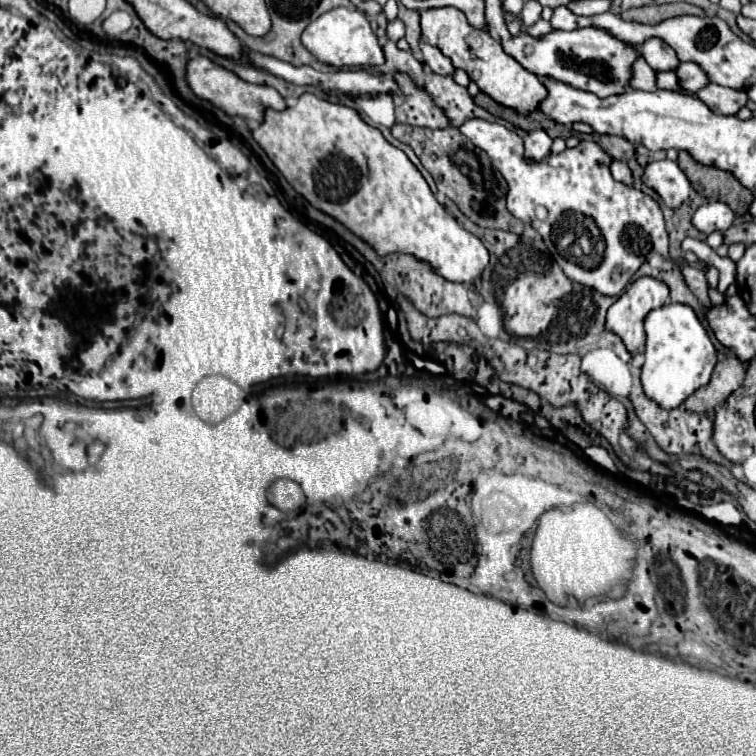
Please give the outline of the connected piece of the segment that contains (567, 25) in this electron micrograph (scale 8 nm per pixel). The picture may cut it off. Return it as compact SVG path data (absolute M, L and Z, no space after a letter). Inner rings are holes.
M557 7L553 11L553 17L551 17L551 27L553 29L565 29L565 31L579 29L579 17L573 15L567 7Z

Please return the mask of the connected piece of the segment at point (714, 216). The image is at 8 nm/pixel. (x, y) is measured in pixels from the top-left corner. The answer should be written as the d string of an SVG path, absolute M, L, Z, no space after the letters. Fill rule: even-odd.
M707 201L701 205L695 215L693 215L693 225L703 231L703 233L713 233L713 231L725 231L731 227L735 219L735 213L721 201Z

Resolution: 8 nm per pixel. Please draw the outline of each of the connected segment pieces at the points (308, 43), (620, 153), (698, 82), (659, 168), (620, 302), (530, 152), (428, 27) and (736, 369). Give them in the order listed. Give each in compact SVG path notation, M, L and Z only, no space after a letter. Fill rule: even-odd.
M347 7L331 9L313 23L309 23L303 31L301 41L309 53L333 67L373 67L385 63L377 35L371 31L371 25L365 19L365 15L361 11L353 11Z
M593 133L593 135L579 135L579 139L599 143L601 149L605 149L617 161L629 161L633 157L635 145L629 143L623 137L609 137L609 135L597 135L597 133Z
M693 61L681 63L675 73L677 73L681 85L689 91L697 91L697 89L703 89L705 85L709 85L709 77L705 77L705 71L699 65L693 65Z
M669 159L649 163L643 171L643 183L651 187L671 209L677 209L689 197L691 191L685 173L679 169L675 161Z
M639 277L637 281L633 281L633 285L609 307L607 311L607 329L613 331L615 335L619 335L627 347L627 351L631 355L635 353L643 353L645 351L645 329L643 329L643 321L649 315L649 311L663 307L669 301L669 287L653 277Z
M541 129L527 133L523 141L525 141L525 161L527 163L543 161L551 153L551 137Z
M455 7L425 9L425 13L419 15L421 15L423 37L431 45L441 49L441 53L449 57L455 67L463 69L469 75L469 79L475 81L479 89L485 95L493 97L493 101L497 101L499 105L517 109L517 113L533 113L533 109L537 109L537 105L549 95L543 81L535 73L529 73L521 65L517 65L517 61L513 61L513 57L509 57L503 51L501 43L495 41L487 31L473 29L465 13L461 13L459 9Z
M731 355L715 365L709 385L695 391L685 401L685 407L693 413L705 413L725 403L725 397L729 397L741 385L743 379L745 379L745 365L735 355Z

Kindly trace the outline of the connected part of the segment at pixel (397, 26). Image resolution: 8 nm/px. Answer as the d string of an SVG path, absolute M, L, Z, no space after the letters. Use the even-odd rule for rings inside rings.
M395 19L393 23L389 23L389 25L387 25L387 35L389 35L391 41L397 43L397 41L405 35L405 27L403 27L403 23L401 23L399 19Z

